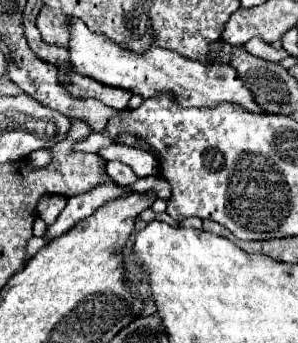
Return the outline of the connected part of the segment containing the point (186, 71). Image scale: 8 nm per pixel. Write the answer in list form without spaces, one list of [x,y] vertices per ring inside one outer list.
[[[70,19],[68,21],[68,51],[70,51],[70,63],[76,73],[92,77],[96,81],[102,81],[104,85],[122,87],[132,93],[140,93],[144,99],[154,97],[158,91],[172,91],[176,99],[184,107],[212,107],[224,101],[240,103],[244,109],[262,113],[262,109],[254,103],[252,93],[244,87],[238,73],[232,65],[204,65],[198,61],[184,59],[176,55],[174,51],[150,47],[150,51],[144,53],[132,53],[114,43],[112,39],[106,39],[104,35],[96,35],[82,23],[82,19]]]

